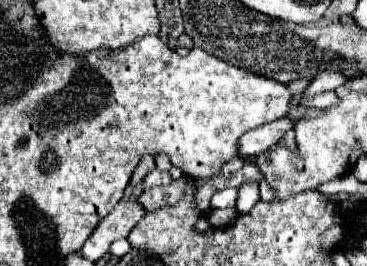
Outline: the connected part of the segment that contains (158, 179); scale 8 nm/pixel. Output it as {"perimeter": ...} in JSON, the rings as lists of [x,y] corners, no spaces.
{"perimeter":[[[159,169],[151,171],[145,179],[143,179],[143,189],[149,189],[149,187],[157,187],[157,185],[169,185],[173,181],[173,177],[169,173],[163,173]]]}

